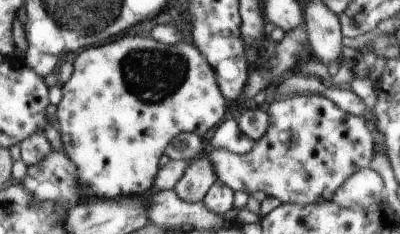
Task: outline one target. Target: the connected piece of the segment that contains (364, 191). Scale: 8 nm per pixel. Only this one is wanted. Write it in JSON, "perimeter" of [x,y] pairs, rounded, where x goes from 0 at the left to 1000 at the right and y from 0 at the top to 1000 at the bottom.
{"perimeter":[[[905,722],[838,812],[825,859],[843,885],[918,885],[958,855],[955,761],[933,726]]]}

